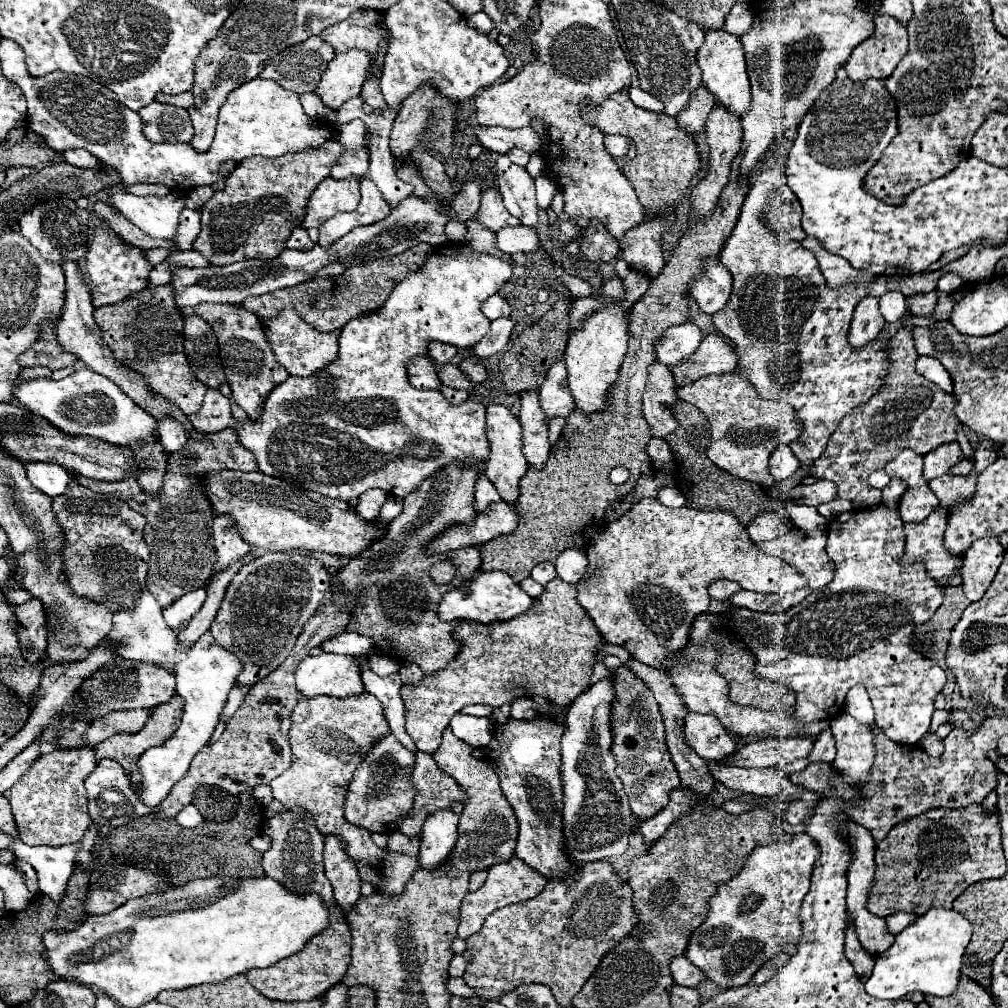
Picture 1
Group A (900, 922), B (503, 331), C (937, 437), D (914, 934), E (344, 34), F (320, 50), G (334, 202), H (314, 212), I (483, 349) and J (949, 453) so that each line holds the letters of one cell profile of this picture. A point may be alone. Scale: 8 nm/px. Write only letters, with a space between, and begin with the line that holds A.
A
B I
C
D
E
F
G H
J

